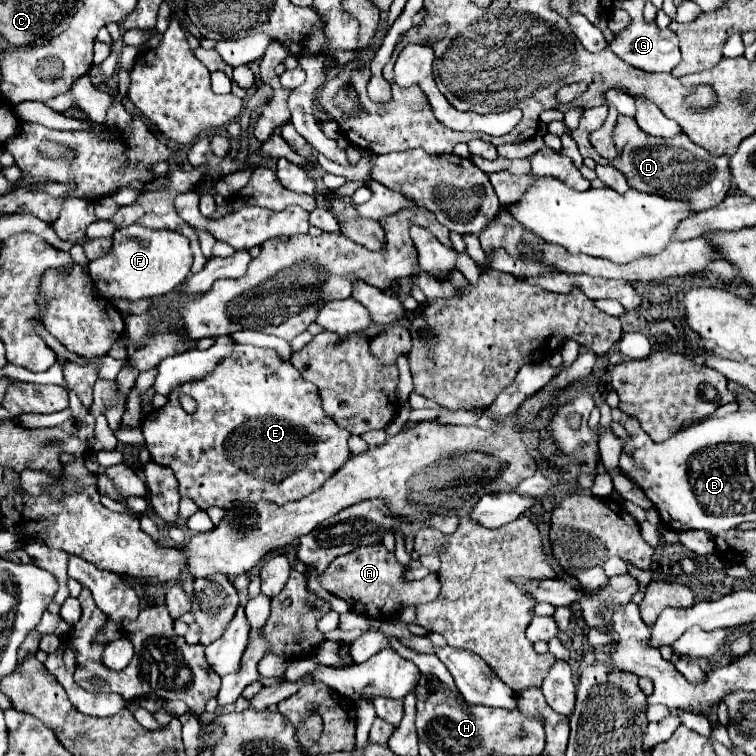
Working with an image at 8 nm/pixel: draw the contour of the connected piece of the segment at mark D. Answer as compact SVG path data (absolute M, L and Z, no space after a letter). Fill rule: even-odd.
M619 116L615 130L613 130L613 142L617 146L617 158L609 160L605 164L617 168L631 188L659 194L659 196L677 196L691 202L691 208L697 212L715 208L729 190L731 184L731 170L729 170L729 158L727 156L711 156L705 148L693 144L685 134L673 136L673 138L655 138L645 134L635 118Z

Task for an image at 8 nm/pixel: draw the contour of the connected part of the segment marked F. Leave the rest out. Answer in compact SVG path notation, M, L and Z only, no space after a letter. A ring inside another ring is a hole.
M143 226L119 228L113 234L113 246L105 256L89 262L89 274L97 292L107 300L127 300L135 302L141 298L163 296L177 286L189 274L193 264L193 254L189 240L171 230L149 230Z

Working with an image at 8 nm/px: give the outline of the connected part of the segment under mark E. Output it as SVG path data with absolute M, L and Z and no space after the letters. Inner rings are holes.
M235 344L233 354L225 358L213 374L203 380L187 382L169 392L167 404L151 410L143 420L143 436L153 462L169 466L179 482L179 494L191 498L199 510L211 506L235 508L239 502L267 500L285 504L309 496L333 476L349 458L349 432L339 428L321 408L319 392L305 382L289 360L279 358L271 348ZM179 394L191 394L197 400L197 410L187 414L179 404Z

